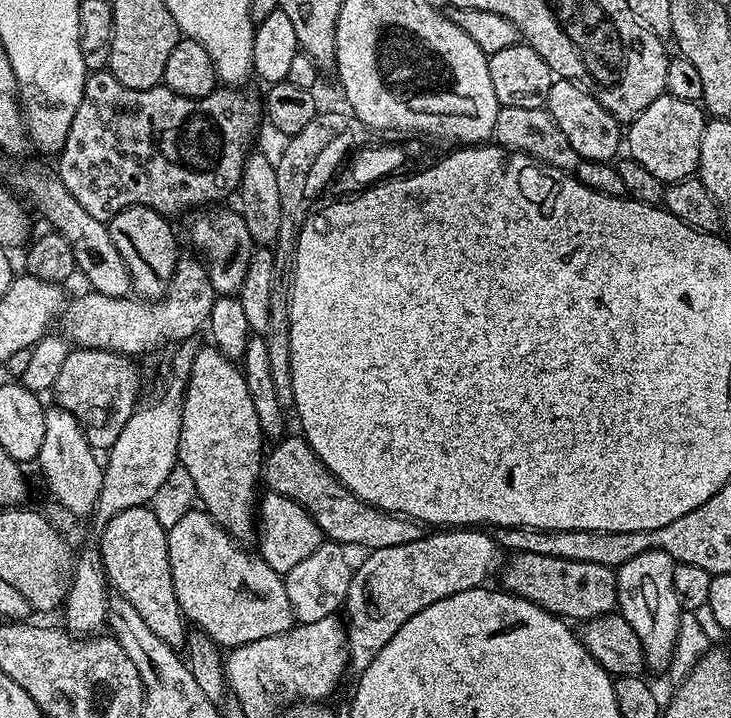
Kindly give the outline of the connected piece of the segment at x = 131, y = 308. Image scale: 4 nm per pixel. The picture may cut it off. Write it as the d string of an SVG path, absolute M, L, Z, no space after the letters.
M181 255L175 274L164 295L153 301L139 297L117 297L91 290L72 299L60 316L63 335L77 347L110 349L124 355L139 356L171 342L177 344L190 335L199 333L208 322L210 310L218 299L210 282L207 265L195 255Z

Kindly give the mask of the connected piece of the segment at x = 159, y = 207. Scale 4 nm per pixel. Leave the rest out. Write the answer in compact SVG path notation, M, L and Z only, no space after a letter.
M107 70L91 73L84 81L82 102L74 122L70 122L70 134L66 134L66 142L58 153L58 171L66 190L78 198L89 214L105 222L113 220L123 208L134 206L153 208L163 216L175 218L179 212L191 213L223 201L223 196L231 192L233 195L239 189L244 163L262 120L261 101L240 91L244 90L220 86L202 98L186 98L163 86L130 90Z

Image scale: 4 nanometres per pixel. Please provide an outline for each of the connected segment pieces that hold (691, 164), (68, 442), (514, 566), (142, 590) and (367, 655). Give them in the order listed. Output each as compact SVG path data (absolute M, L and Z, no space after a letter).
M667 94L654 98L636 120L626 128L626 152L637 160L654 178L670 185L675 180L687 180L700 167L700 147L706 123L706 112L697 102L686 102Z
M52 406L44 413L46 418L46 438L42 438L42 450L38 465L48 479L52 496L72 516L88 518L96 508L99 492L102 490L104 469L102 460L96 456L97 449L90 446L84 437L82 426L64 408Z
M518 552L511 558L513 560L504 568L503 591L526 598L542 610L552 612L568 622L583 622L617 611L616 574L613 569L598 566L598 562L550 558L529 552Z
M143 506L122 510L110 519L98 536L101 560L104 563L107 583L119 595L124 596L126 602L134 606L134 610L138 610L142 622L146 622L150 631L158 634L158 638L162 638L166 646L180 650L185 647L189 634L189 629L184 628L186 612L180 597L174 594L166 524L163 524L150 508Z
M472 526L463 528L454 528L451 530L436 530L433 534L426 534L421 540L414 542L406 542L406 546L386 546L385 548L374 548L367 553L368 556L359 565L355 565L352 573L352 581L350 582L350 590L344 599L343 611L348 612L348 620L346 616L346 631L348 634L348 654L350 657L350 668L353 673L359 674L364 672L370 666L370 662L378 654L378 650L382 650L382 646L386 646L386 642L390 642L390 638L394 638L394 634L398 634L398 630L402 630L402 626L406 622L410 622L410 618L414 618L414 614L418 614L418 610L426 610L426 606L430 606L434 602L438 602L442 598L450 598L450 594L458 594L462 590L470 590L471 588L479 588L485 583L484 580L492 572L492 567L496 564L496 552L498 553L498 545L491 535L488 536L487 531L477 530Z

